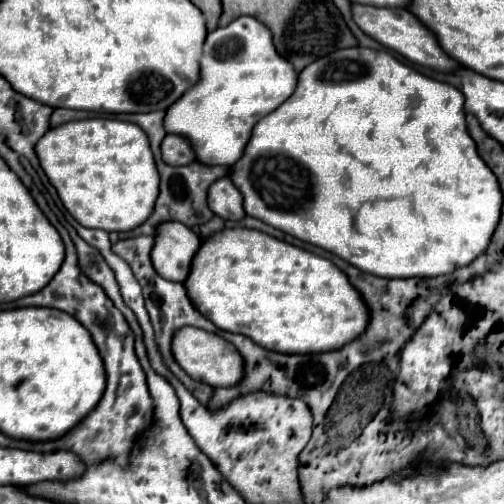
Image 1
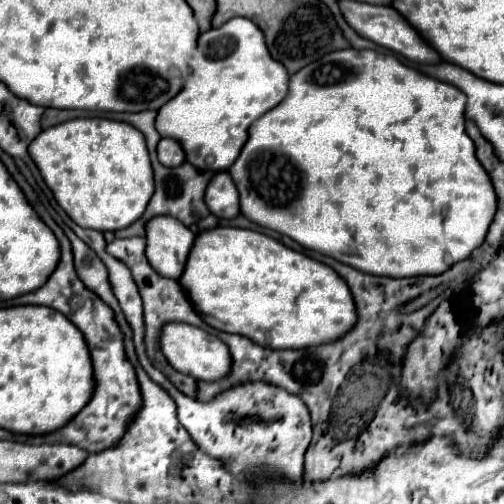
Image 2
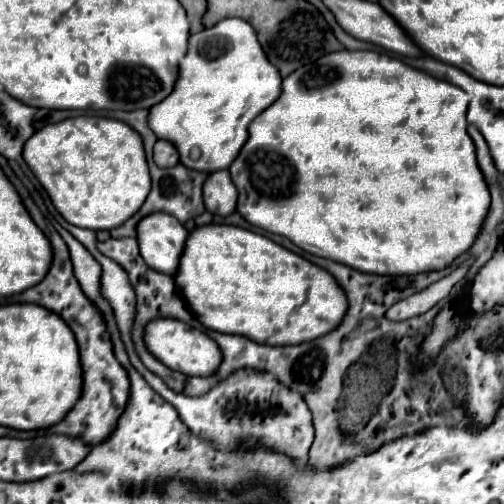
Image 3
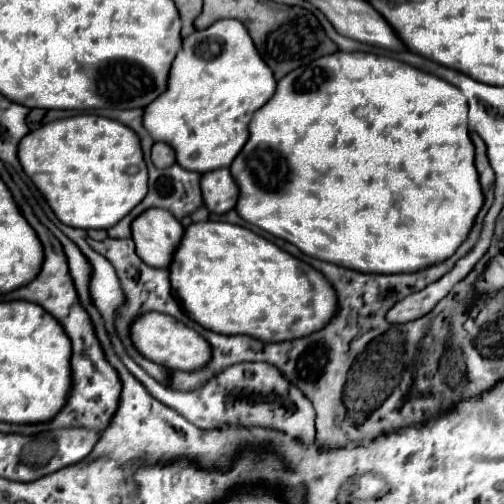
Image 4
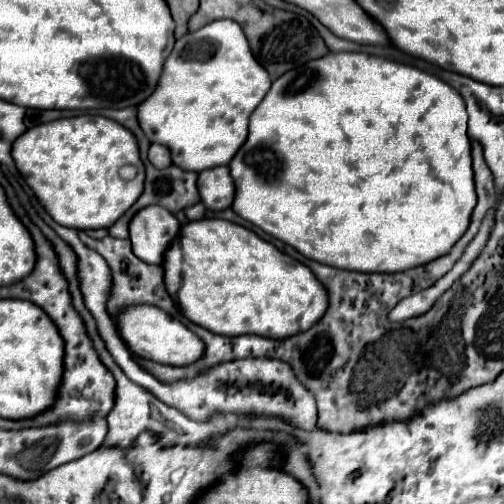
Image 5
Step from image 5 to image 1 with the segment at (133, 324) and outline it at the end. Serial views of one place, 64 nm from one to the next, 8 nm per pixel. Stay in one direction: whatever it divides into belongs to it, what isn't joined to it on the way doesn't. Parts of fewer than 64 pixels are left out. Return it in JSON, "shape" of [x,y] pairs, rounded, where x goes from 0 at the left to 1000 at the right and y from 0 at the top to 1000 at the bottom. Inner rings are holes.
{"shape":[[[361,651],[349,663],[349,675],[341,679],[341,698],[349,718],[373,738],[377,750],[417,762],[421,770],[452,770],[484,754],[484,710],[476,706],[464,683],[456,683],[433,663],[405,659],[397,651]]]}

